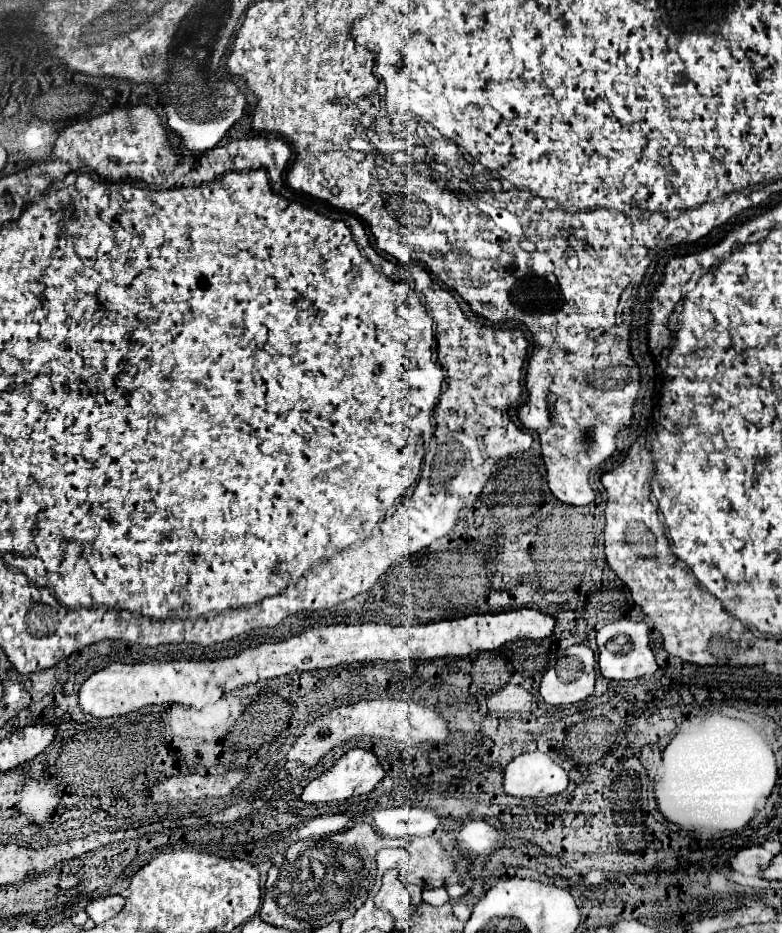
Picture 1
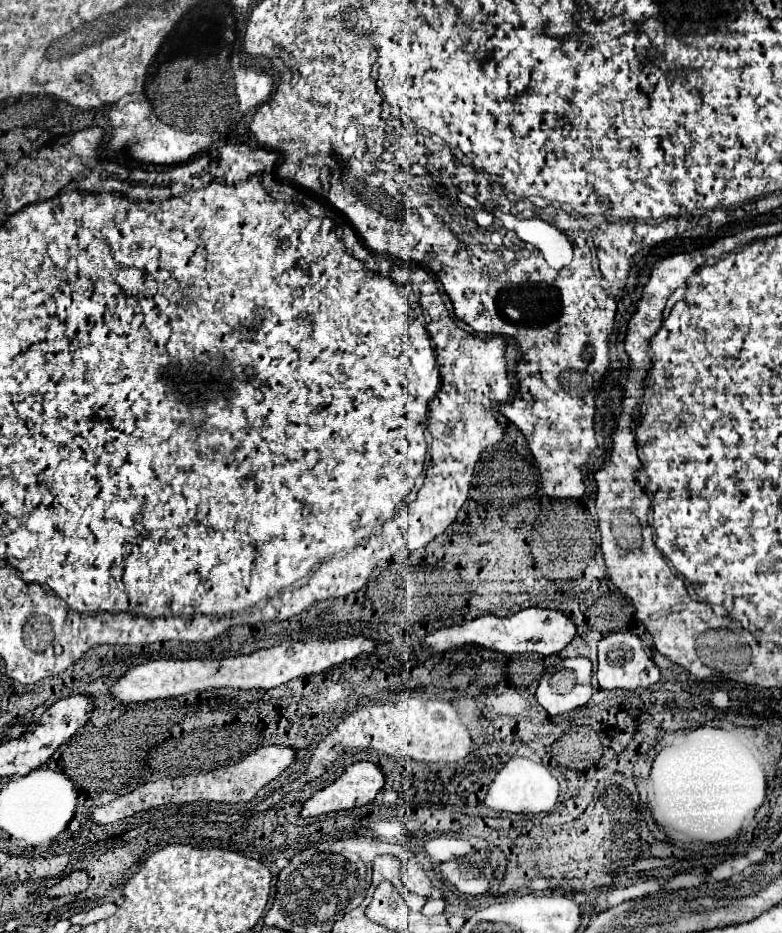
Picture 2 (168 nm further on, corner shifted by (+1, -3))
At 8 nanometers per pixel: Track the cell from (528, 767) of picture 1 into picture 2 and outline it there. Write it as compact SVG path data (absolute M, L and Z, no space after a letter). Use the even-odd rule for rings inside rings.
M511 758L491 782L489 792L485 796L485 804L501 812L517 812L517 814L549 812L557 804L559 782L547 768L535 768L535 766L537 764L529 758Z

